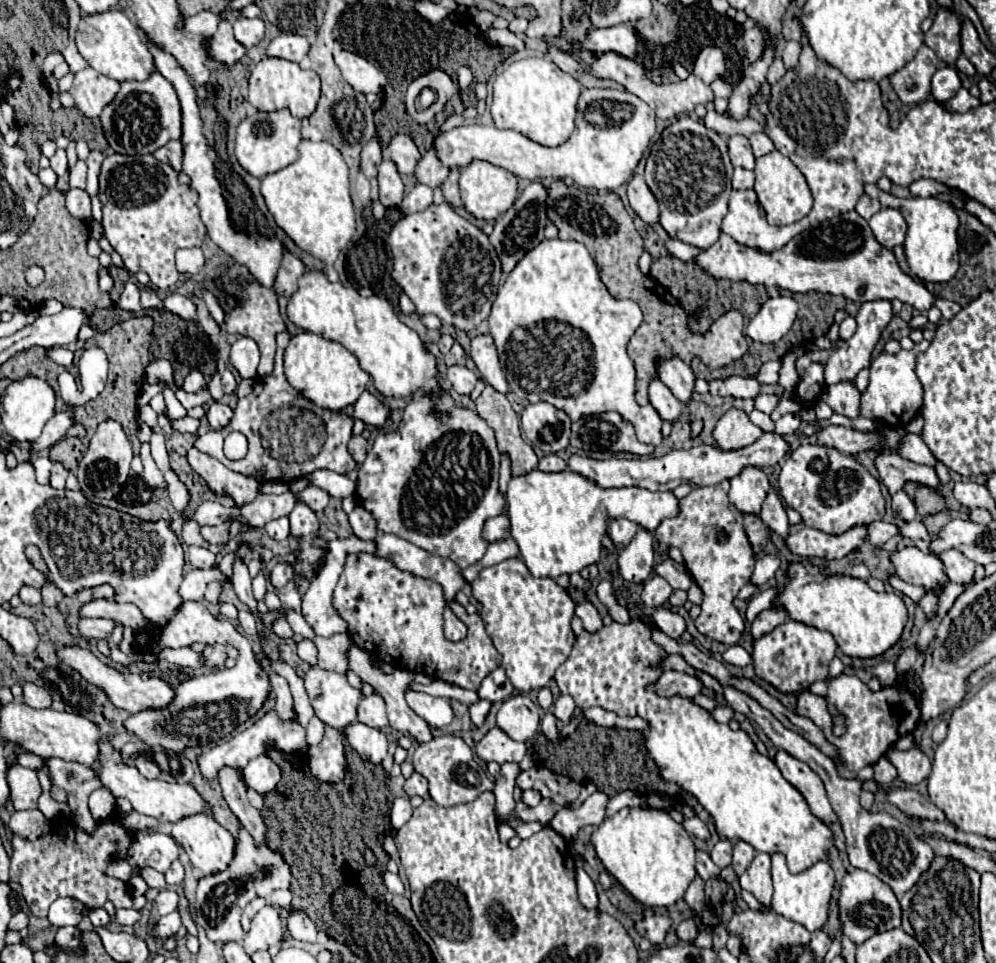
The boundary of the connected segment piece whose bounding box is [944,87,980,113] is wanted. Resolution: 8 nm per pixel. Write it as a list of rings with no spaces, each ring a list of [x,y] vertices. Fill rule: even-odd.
[[[964,87],[958,91],[958,95],[954,95],[954,99],[950,99],[948,103],[944,103],[944,107],[948,111],[958,111],[958,113],[964,113],[964,111],[968,111],[972,107],[978,107],[978,105],[980,105],[980,99],[972,97],[968,93],[968,89],[964,89]]]

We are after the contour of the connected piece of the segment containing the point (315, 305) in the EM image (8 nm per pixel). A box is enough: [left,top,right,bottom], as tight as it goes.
[286,269,442,397]

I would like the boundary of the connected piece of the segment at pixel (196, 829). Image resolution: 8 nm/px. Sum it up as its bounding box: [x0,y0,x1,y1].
[172,815,234,875]

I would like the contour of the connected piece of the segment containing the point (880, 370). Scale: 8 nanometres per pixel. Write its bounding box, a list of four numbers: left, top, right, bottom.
[870,329,934,427]

